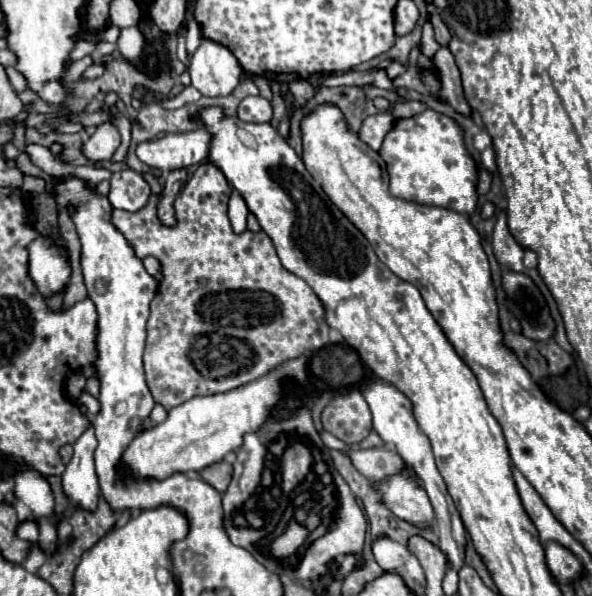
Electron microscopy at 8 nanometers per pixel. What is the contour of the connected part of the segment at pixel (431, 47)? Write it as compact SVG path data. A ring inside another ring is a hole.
M425 23L423 27L423 41L421 41L421 53L433 61L433 55L439 51L439 43L433 39L431 23Z

